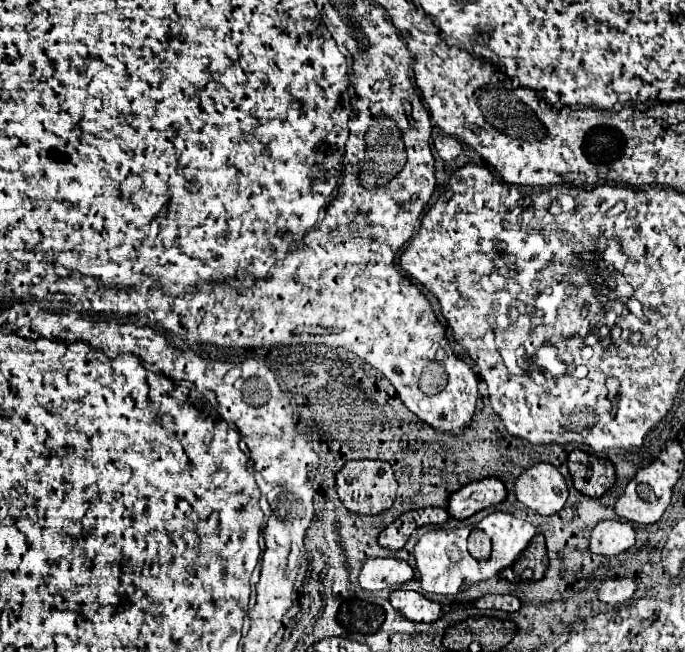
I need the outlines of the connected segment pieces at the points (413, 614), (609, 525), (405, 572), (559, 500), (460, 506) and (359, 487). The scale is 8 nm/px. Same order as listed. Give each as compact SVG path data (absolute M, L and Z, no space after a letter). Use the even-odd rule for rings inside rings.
M392 591L390 603L396 611L400 611L410 621L432 623L440 619L440 603L426 599L418 591Z
M600 521L590 531L590 551L598 555L618 555L634 545L634 527L624 521Z
M374 557L368 559L360 571L360 587L370 591L392 589L398 583L406 583L414 577L414 569L394 557Z
M536 463L528 467L516 479L514 489L518 501L540 515L558 513L568 499L566 481L550 463Z
M486 477L480 481L466 483L464 487L460 487L460 491L454 491L448 497L446 509L450 517L466 519L484 507L504 501L504 497L506 497L504 483L496 477Z
M360 459L360 461L348 461L344 467L336 473L336 493L340 501L346 505L346 509L360 513L360 515L378 515L392 507L396 497L396 477L386 461L374 461L374 459Z

